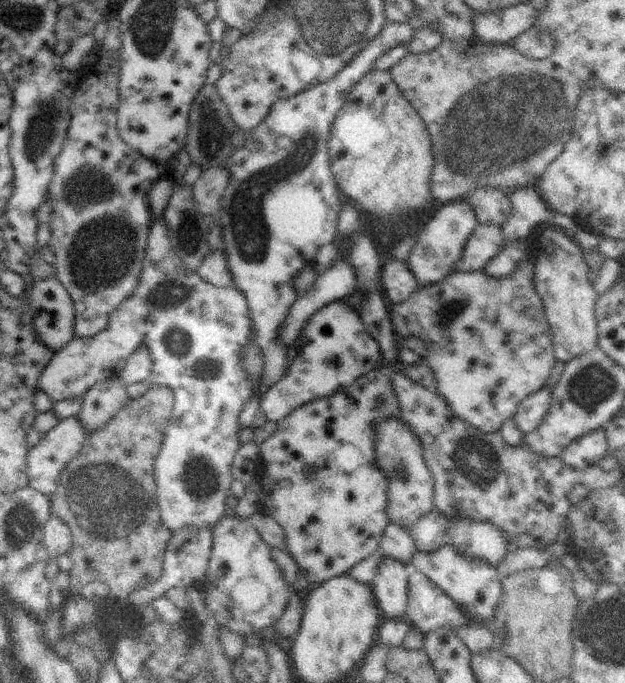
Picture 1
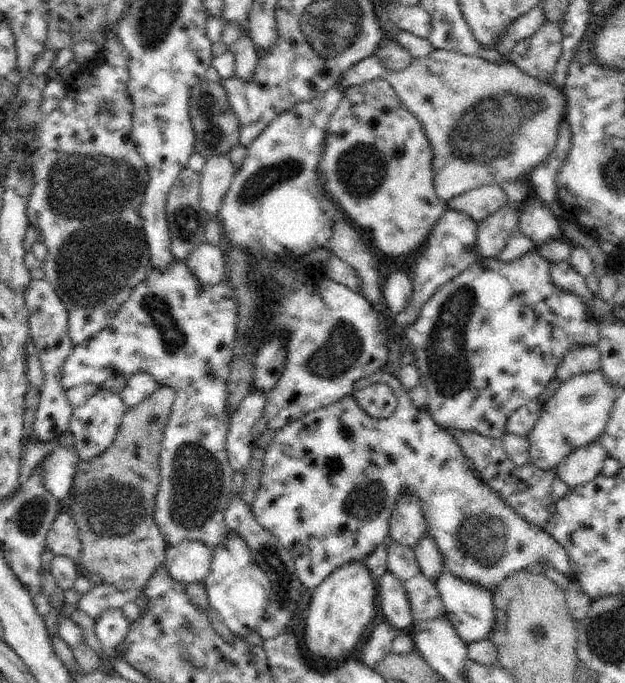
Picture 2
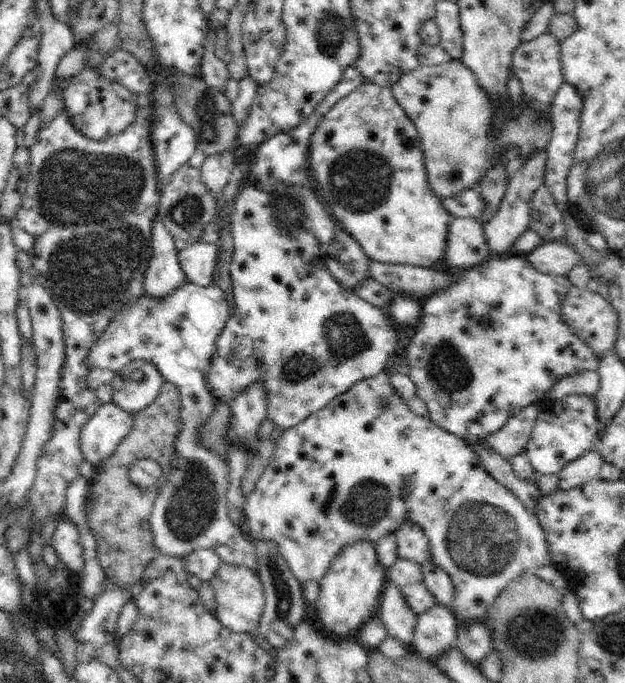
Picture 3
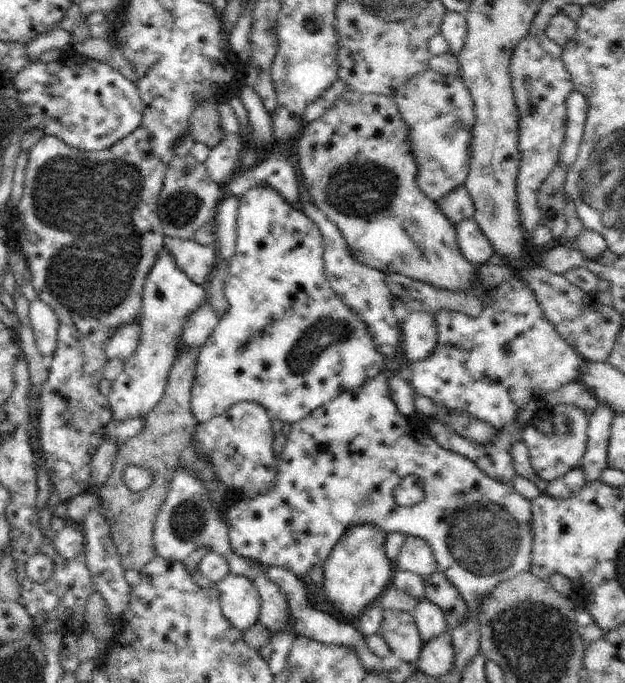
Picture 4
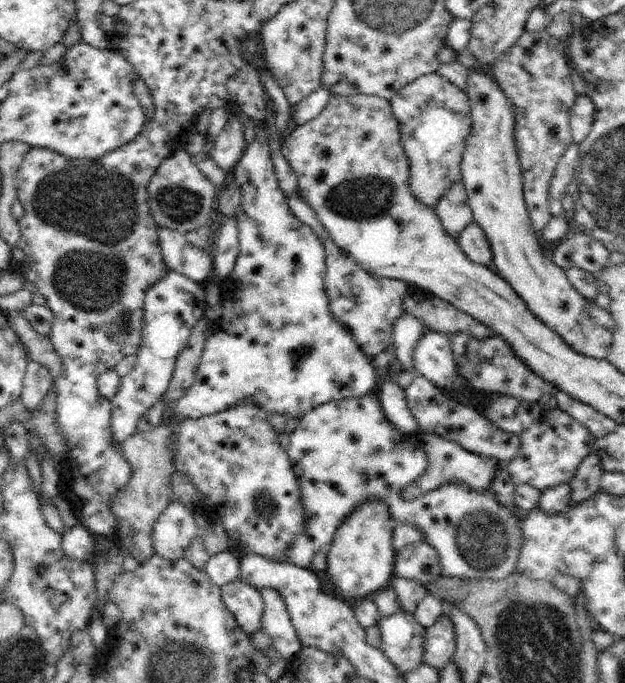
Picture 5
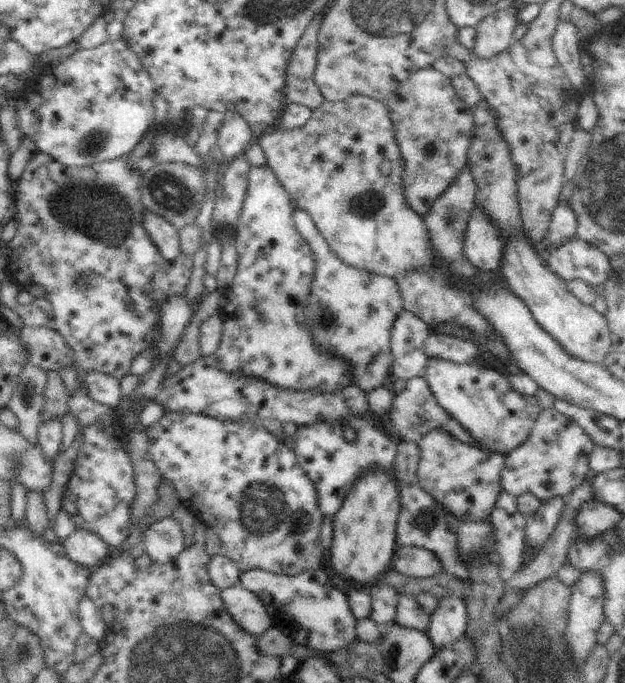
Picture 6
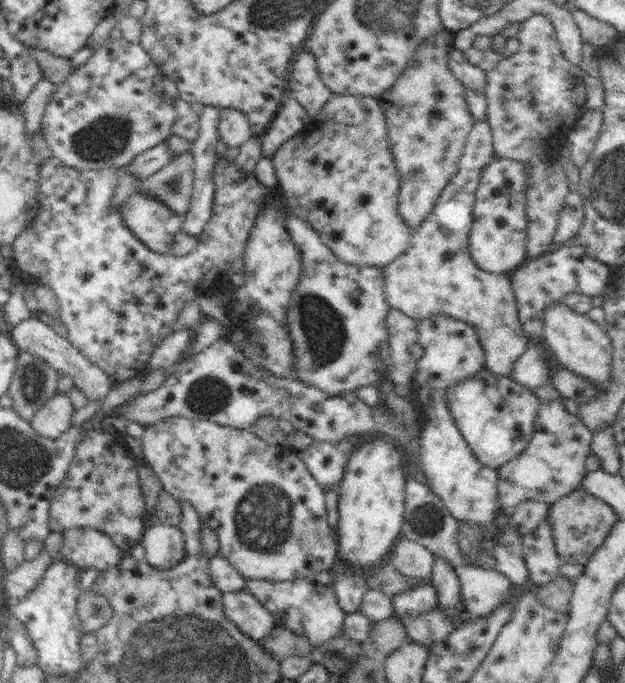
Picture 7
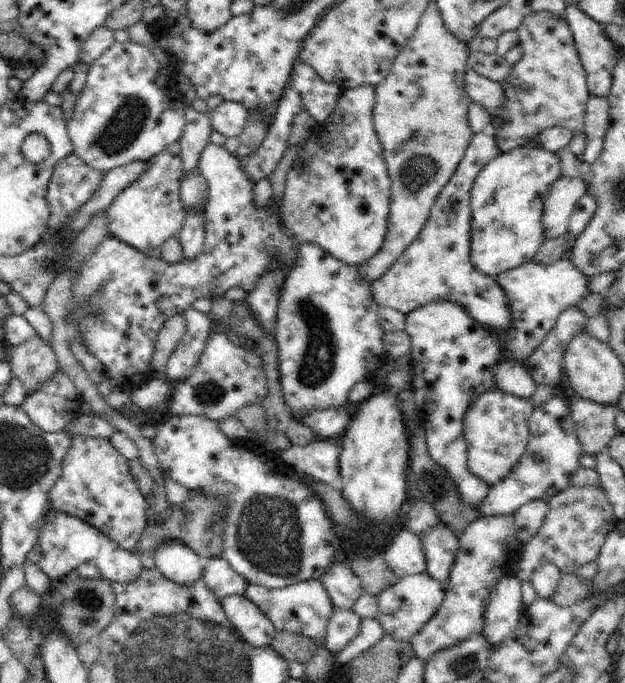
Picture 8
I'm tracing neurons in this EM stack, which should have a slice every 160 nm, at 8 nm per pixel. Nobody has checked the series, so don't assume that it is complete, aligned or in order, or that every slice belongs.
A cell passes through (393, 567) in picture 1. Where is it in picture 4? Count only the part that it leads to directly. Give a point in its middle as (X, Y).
(399, 629)

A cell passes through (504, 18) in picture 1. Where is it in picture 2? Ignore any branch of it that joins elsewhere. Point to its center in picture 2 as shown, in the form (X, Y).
(529, 25)

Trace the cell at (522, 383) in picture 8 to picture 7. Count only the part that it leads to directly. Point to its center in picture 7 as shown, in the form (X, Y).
(438, 275)

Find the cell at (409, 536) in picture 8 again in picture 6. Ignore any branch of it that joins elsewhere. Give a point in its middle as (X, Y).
(417, 562)

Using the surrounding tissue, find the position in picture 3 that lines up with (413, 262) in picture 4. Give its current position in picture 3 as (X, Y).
(413, 262)

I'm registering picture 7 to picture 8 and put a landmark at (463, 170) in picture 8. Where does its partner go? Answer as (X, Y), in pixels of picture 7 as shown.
(463, 170)

